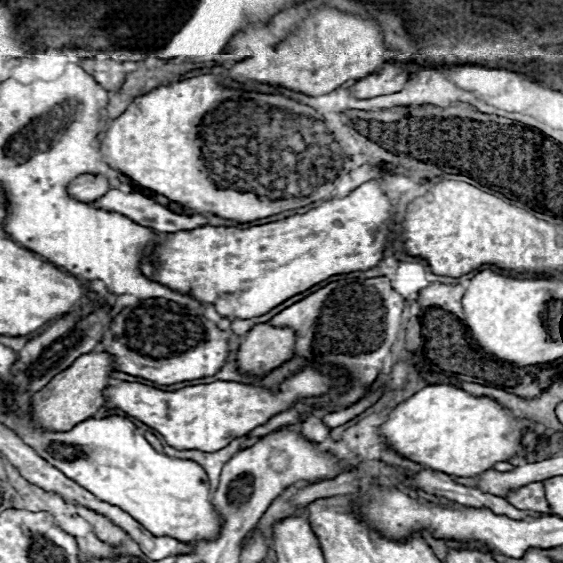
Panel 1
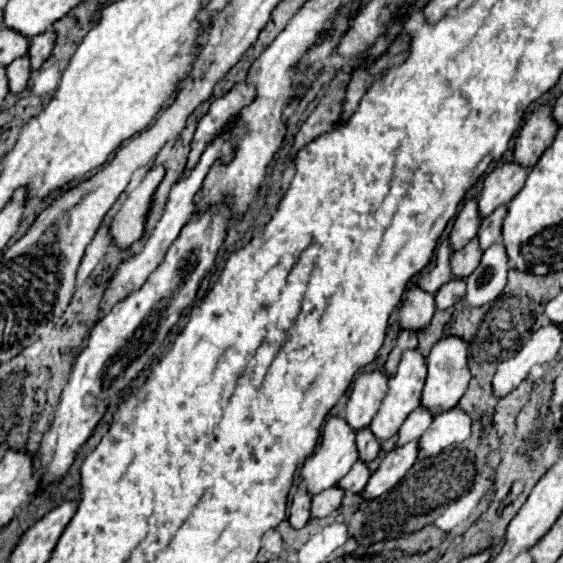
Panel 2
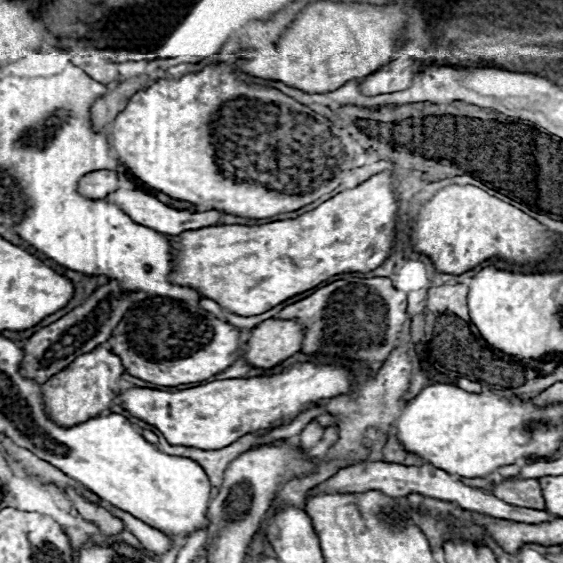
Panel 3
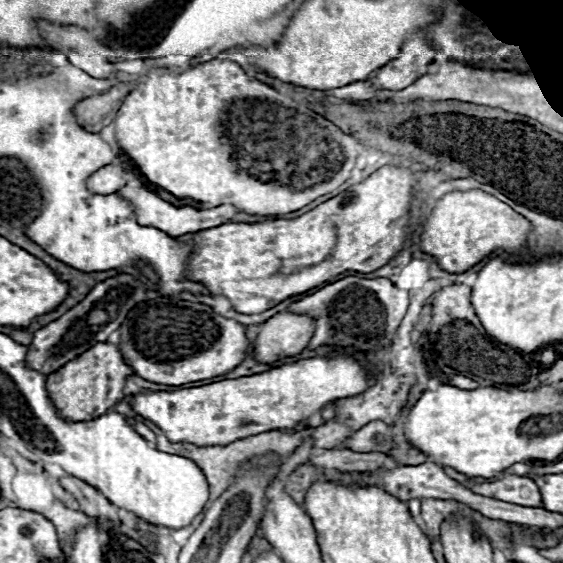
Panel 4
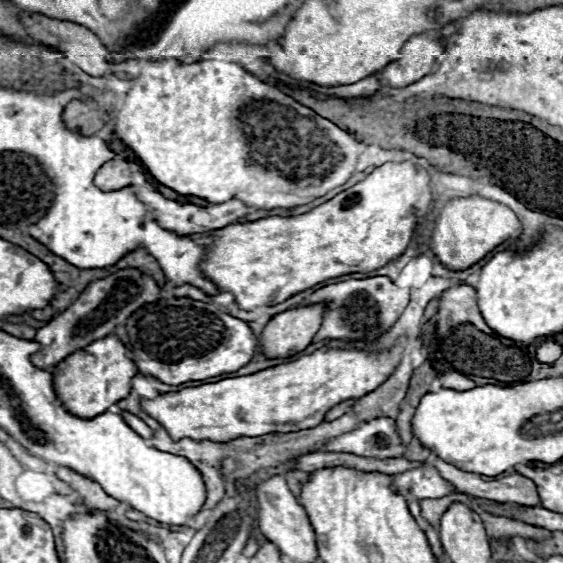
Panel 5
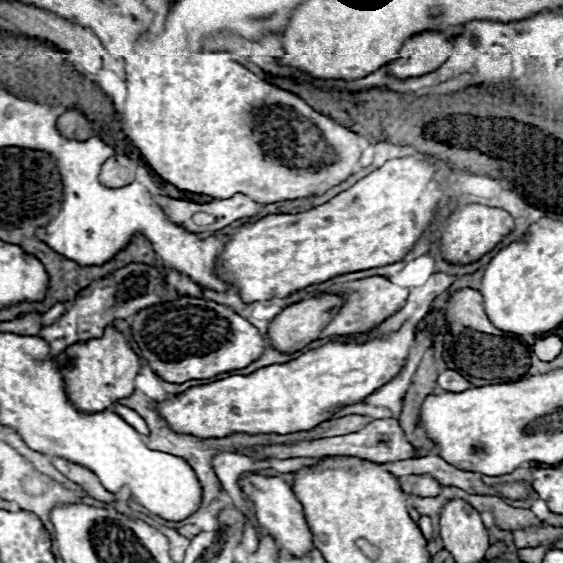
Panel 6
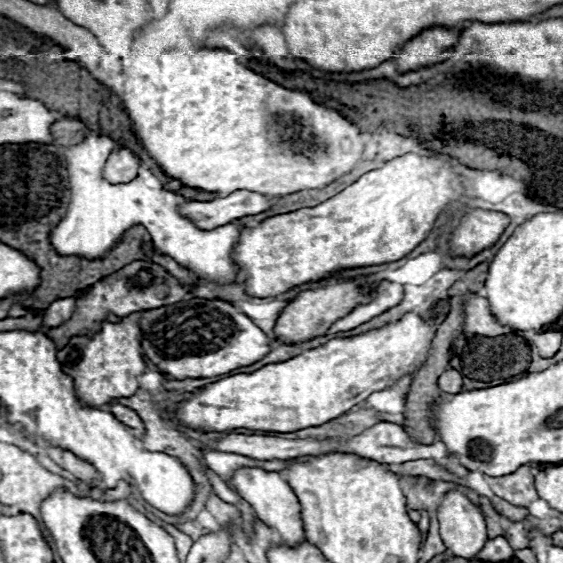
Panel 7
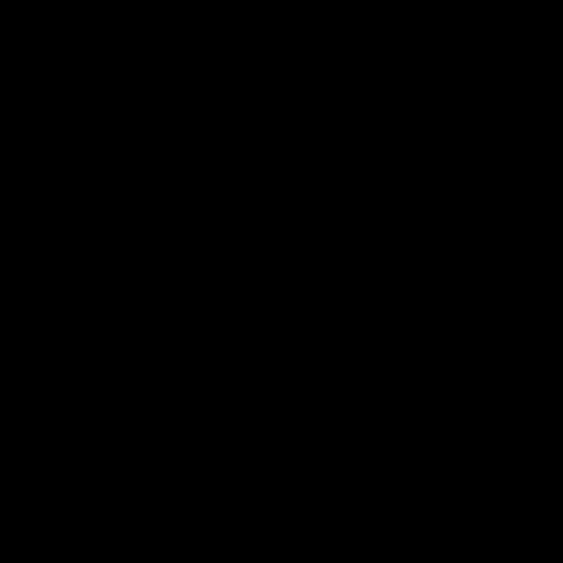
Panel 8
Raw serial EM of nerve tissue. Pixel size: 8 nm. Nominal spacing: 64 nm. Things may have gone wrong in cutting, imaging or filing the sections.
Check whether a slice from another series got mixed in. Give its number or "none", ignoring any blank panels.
2

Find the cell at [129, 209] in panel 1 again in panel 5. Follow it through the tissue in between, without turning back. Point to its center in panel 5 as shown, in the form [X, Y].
[184, 219]

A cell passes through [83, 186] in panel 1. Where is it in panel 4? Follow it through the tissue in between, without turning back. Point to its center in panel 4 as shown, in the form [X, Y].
[108, 181]

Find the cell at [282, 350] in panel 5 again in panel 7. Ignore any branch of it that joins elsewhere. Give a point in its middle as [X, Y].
[309, 316]

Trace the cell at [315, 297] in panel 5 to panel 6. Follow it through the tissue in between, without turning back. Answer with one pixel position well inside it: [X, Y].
[367, 303]

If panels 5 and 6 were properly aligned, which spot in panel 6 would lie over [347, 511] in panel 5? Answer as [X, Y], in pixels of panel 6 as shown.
[347, 511]

